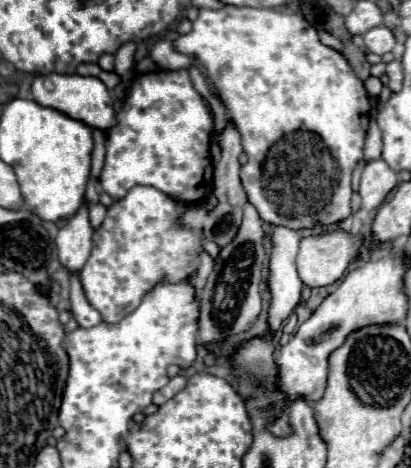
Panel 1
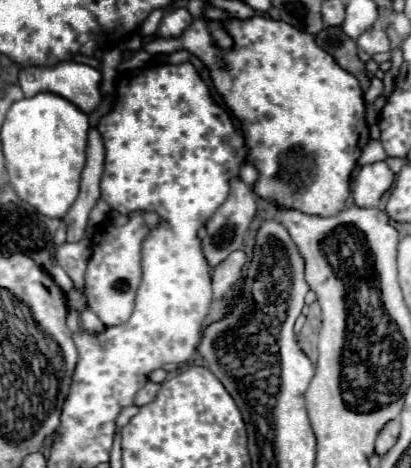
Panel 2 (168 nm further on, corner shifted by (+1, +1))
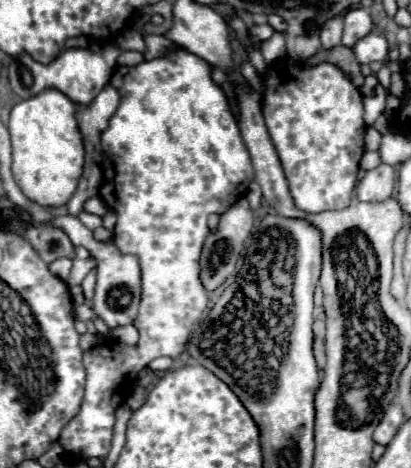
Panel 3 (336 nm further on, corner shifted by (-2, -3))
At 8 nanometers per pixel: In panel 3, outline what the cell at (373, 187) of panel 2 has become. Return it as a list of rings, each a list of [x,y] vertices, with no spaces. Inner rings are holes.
[[[380,164],[374,170],[368,170],[366,176],[358,182],[356,194],[364,202],[380,202],[390,198],[394,192],[394,168]]]

